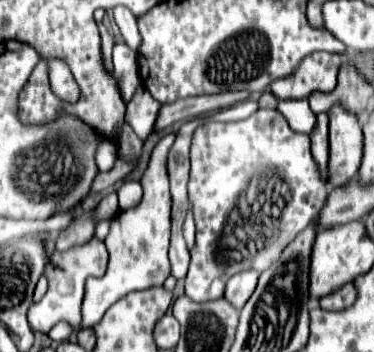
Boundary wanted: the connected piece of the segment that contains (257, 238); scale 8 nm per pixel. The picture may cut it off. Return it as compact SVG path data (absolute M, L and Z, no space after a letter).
M257 110L239 122L209 122L195 130L191 144L191 180L189 200L197 226L195 248L187 274L187 296L195 302L223 298L227 280L241 270L269 268L283 248L305 230L327 200L327 186L319 178L317 164L311 156L309 136L289 128L279 110Z

